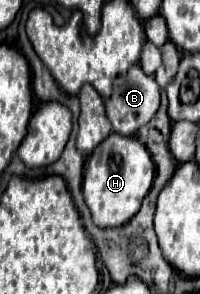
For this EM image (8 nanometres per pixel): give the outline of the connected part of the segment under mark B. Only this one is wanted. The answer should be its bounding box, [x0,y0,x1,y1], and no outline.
[106,64,160,136]

